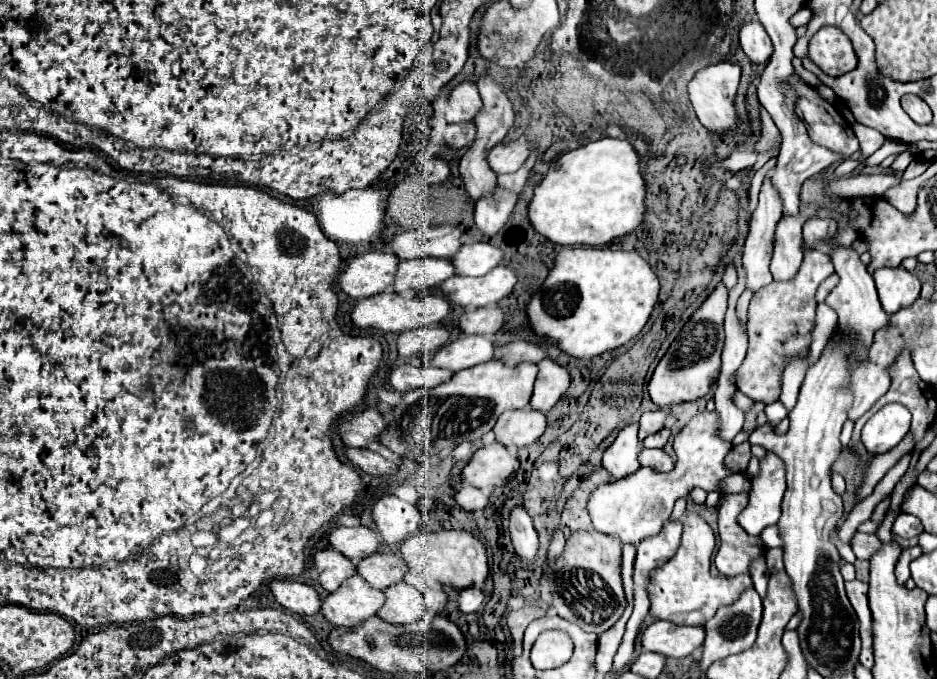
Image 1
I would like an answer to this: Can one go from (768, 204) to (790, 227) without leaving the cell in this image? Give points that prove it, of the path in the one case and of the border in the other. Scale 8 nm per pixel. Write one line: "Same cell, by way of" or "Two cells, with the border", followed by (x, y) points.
Two cells, with the border (774, 281), (774, 278), (772, 277), (770, 271), (770, 263), (774, 254), (774, 233), (776, 232), (778, 221), (782, 220), (783, 218)

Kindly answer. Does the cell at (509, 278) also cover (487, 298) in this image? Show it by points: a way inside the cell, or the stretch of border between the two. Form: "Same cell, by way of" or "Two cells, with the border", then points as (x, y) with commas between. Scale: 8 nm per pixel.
Same cell, by way of (499, 291)

